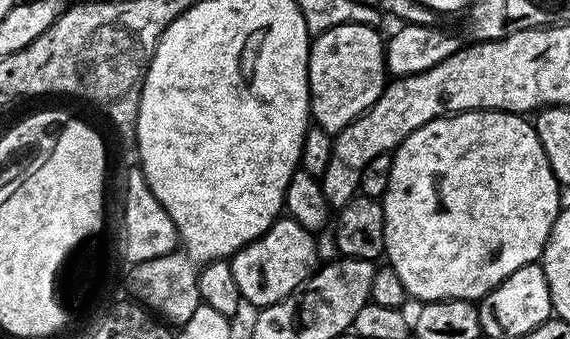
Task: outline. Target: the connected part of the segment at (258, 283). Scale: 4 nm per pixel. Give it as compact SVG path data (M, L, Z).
M279 218L263 235L240 248L229 260L229 265L242 301L260 310L292 296L319 267L317 244L313 240L316 240L314 233L299 226L299 222Z

